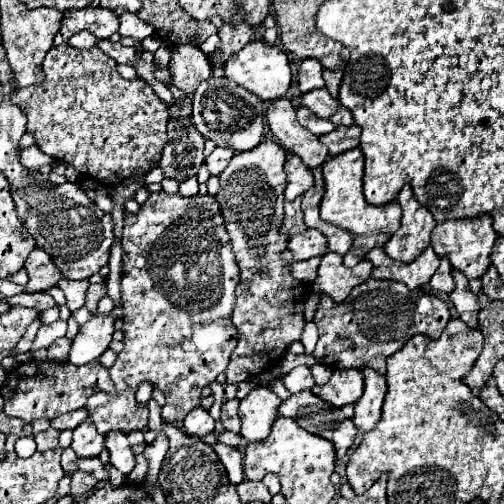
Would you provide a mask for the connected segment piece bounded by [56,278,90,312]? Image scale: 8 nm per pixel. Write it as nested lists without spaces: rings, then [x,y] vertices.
[[[61,278],[56,286],[63,290],[67,301],[66,306],[71,312],[84,306],[89,282],[74,282],[74,280]]]

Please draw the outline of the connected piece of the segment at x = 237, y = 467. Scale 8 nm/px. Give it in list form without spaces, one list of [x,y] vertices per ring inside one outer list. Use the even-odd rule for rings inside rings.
[[[221,442],[213,444],[213,450],[217,452],[219,460],[223,462],[225,470],[227,470],[227,474],[229,474],[229,480],[231,480],[233,484],[243,482],[243,454],[241,454],[241,450],[231,448],[231,446],[225,446],[225,444],[221,444]]]

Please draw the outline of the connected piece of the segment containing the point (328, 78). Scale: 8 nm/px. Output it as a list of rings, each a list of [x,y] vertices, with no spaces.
[[[325,70],[325,72],[323,72],[323,78],[325,78],[325,88],[329,90],[329,94],[331,94],[333,98],[337,98],[337,94],[339,94],[341,76],[343,76],[343,72],[341,72],[341,70]]]

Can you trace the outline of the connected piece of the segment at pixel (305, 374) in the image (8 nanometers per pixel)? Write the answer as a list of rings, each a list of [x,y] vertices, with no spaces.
[[[297,366],[289,374],[283,376],[283,384],[289,392],[295,394],[295,392],[303,392],[303,390],[309,390],[311,386],[315,386],[315,380],[313,380],[309,366]]]

